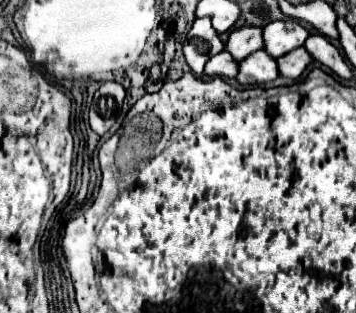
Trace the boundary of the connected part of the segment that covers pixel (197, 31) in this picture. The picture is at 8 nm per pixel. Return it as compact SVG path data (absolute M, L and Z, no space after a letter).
M202 17L196 19L188 39L184 43L184 57L186 63L190 65L190 69L198 75L204 73L204 65L210 57L218 55L220 51L224 51L224 43L220 39L220 35L216 33L216 29L212 27L210 17Z

